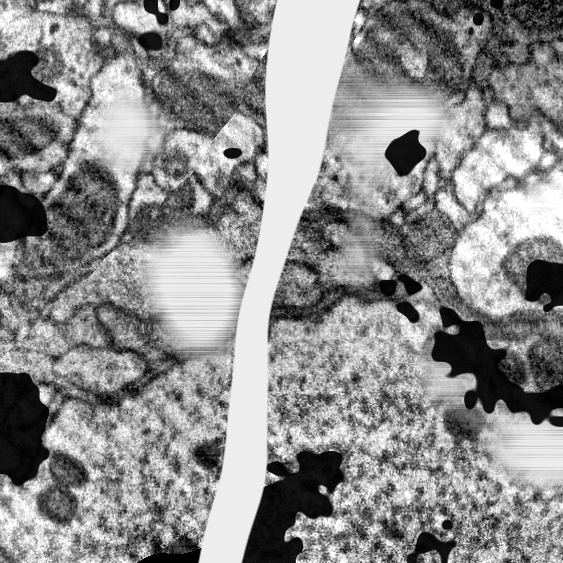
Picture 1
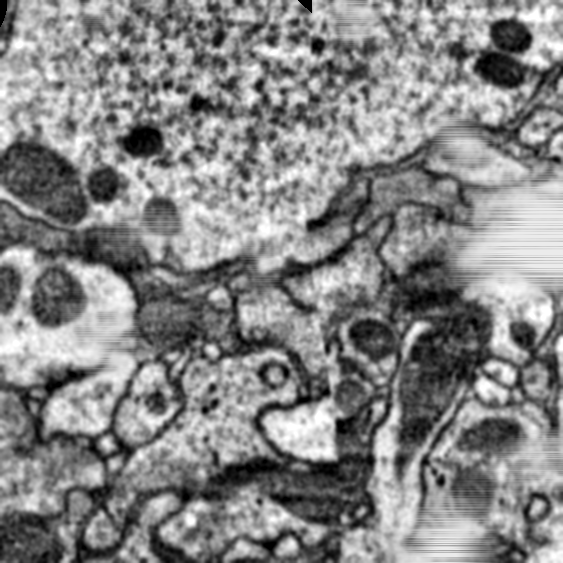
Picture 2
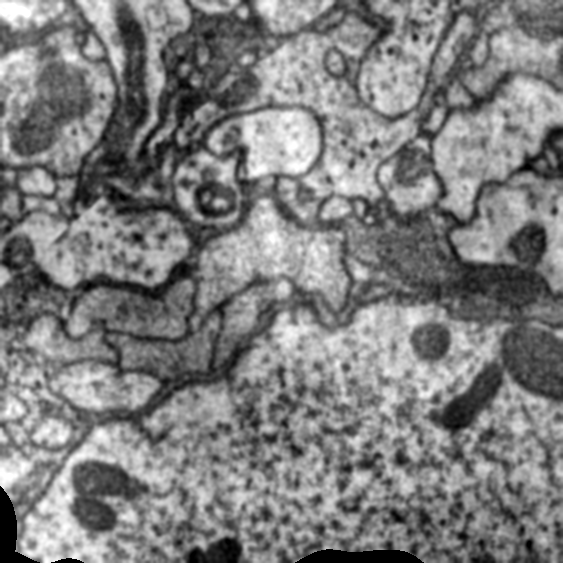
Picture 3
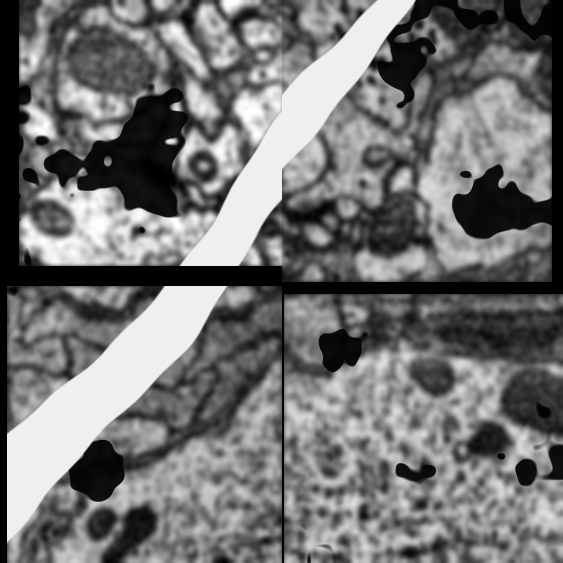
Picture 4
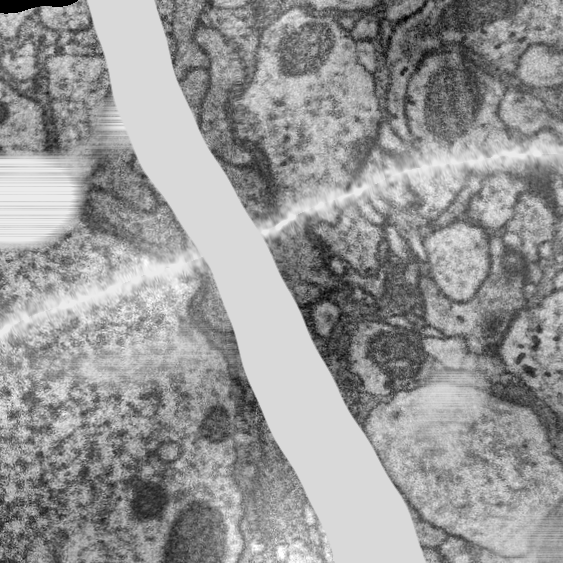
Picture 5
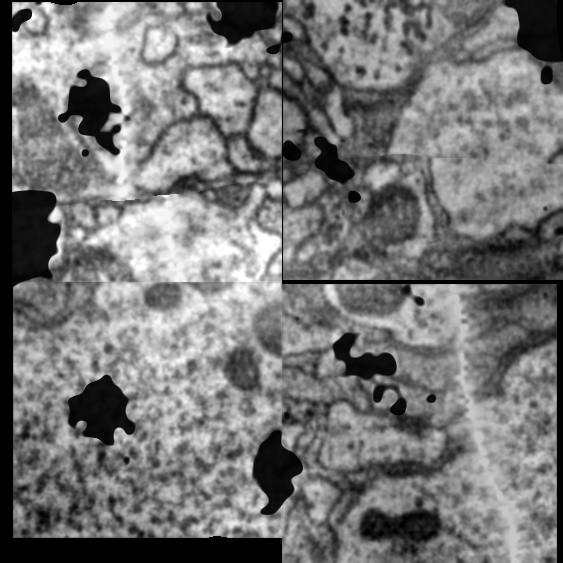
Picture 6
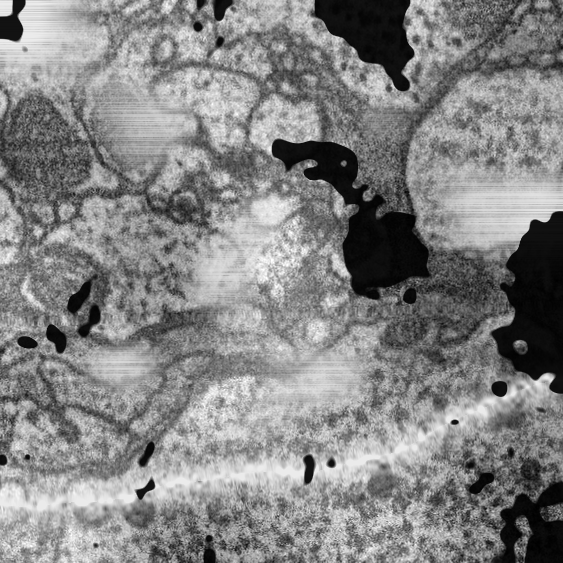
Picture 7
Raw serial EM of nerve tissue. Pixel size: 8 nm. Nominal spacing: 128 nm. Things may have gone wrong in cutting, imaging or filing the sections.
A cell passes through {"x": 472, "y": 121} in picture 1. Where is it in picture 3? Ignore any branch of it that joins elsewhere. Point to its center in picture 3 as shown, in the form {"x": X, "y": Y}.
{"x": 411, "y": 186}

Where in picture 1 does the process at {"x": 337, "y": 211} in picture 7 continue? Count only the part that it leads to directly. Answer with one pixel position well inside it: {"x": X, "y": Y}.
{"x": 497, "y": 115}

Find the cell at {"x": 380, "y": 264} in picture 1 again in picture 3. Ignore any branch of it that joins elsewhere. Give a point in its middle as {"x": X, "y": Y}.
{"x": 361, "y": 272}

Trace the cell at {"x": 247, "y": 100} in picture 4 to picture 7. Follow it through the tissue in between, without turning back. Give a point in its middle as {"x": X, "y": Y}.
{"x": 287, "y": 130}

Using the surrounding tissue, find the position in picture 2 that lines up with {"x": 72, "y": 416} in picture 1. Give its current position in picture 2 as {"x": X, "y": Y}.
{"x": 495, "y": 126}

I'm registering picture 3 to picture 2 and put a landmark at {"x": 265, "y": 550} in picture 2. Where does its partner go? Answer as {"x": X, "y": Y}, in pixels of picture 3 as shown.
{"x": 260, "y": 49}

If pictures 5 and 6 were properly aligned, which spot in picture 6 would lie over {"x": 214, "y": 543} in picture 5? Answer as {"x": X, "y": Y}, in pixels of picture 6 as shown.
{"x": 280, "y": 315}

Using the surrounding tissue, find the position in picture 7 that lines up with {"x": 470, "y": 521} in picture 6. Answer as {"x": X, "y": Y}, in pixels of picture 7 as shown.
{"x": 183, "y": 501}

